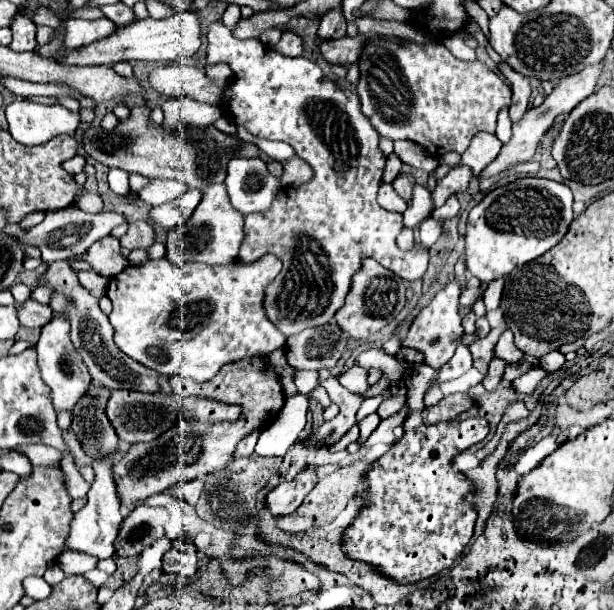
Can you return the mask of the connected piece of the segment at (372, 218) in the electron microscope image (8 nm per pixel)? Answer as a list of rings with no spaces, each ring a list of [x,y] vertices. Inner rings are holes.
[[[212,22],[210,28],[208,28],[208,48],[206,48],[206,64],[228,64],[232,68],[232,78],[226,86],[226,92],[222,96],[222,110],[224,110],[224,116],[228,116],[234,124],[240,124],[244,126],[250,134],[258,136],[258,138],[266,138],[266,140],[282,140],[282,142],[288,142],[296,154],[306,160],[312,170],[314,170],[314,178],[298,188],[288,188],[286,190],[286,196],[284,192],[274,200],[274,204],[270,206],[270,210],[266,212],[260,212],[260,214],[246,214],[244,216],[244,242],[242,242],[242,248],[240,248],[240,260],[242,262],[254,262],[256,258],[272,252],[276,254],[284,268],[280,272],[280,276],[276,278],[276,282],[272,282],[268,288],[266,288],[266,300],[264,300],[264,308],[266,308],[266,314],[272,322],[276,322],[276,328],[286,334],[286,336],[292,336],[292,334],[300,334],[302,330],[306,328],[314,328],[314,326],[322,326],[322,324],[328,324],[336,310],[344,304],[344,298],[350,290],[350,284],[352,284],[352,276],[356,274],[356,270],[360,270],[364,258],[374,258],[376,262],[384,264],[388,270],[392,270],[394,274],[398,274],[400,278],[406,278],[406,280],[418,280],[424,276],[426,272],[426,266],[428,266],[428,252],[424,252],[422,248],[412,248],[410,252],[400,252],[400,248],[396,246],[396,238],[398,234],[402,232],[404,224],[402,224],[402,214],[398,212],[388,212],[384,210],[378,202],[376,202],[376,192],[378,192],[378,186],[382,182],[382,168],[384,168],[384,162],[386,162],[386,156],[384,152],[378,148],[378,140],[380,136],[376,134],[376,130],[372,130],[368,118],[364,118],[362,110],[360,110],[360,100],[358,100],[358,94],[348,90],[348,88],[340,88],[334,80],[330,80],[328,76],[324,76],[324,72],[320,70],[318,64],[314,64],[312,60],[300,56],[300,58],[290,58],[290,56],[282,56],[280,52],[276,52],[276,48],[272,46],[264,46],[258,38],[248,38],[248,40],[238,40],[230,34],[230,30],[222,24],[222,22]]]

